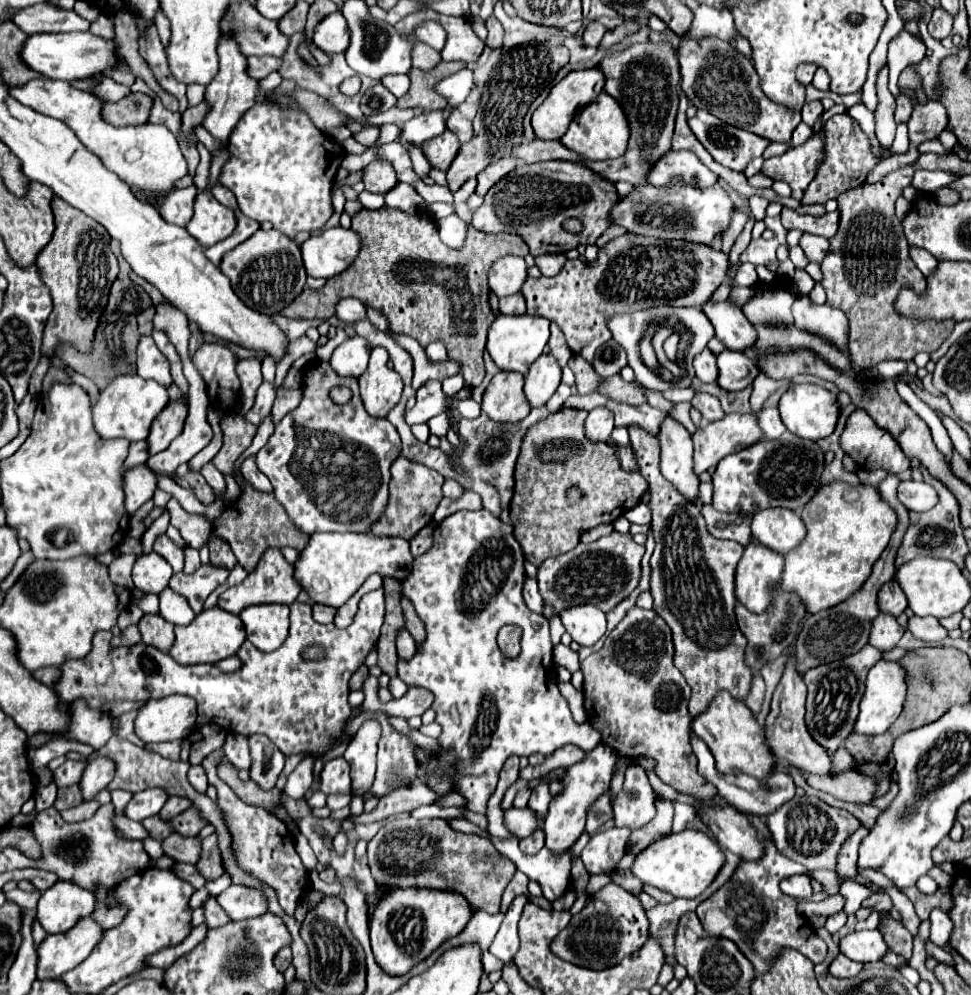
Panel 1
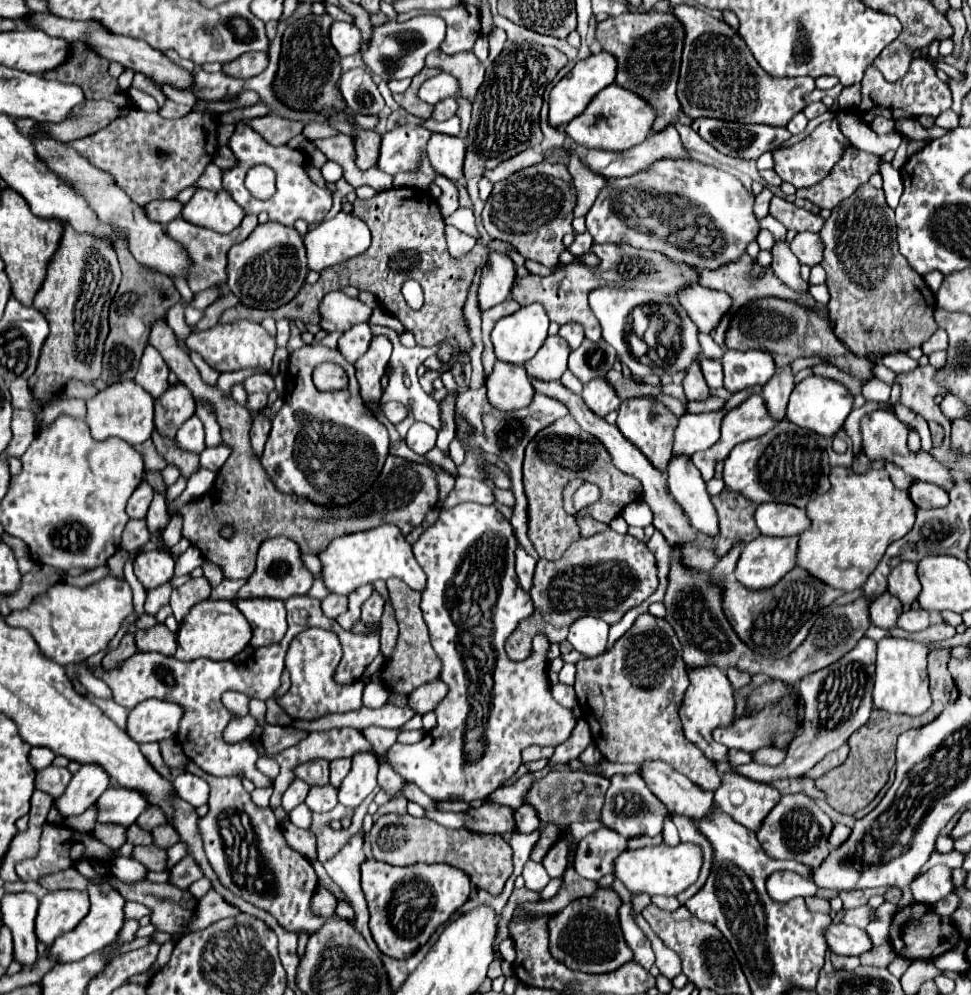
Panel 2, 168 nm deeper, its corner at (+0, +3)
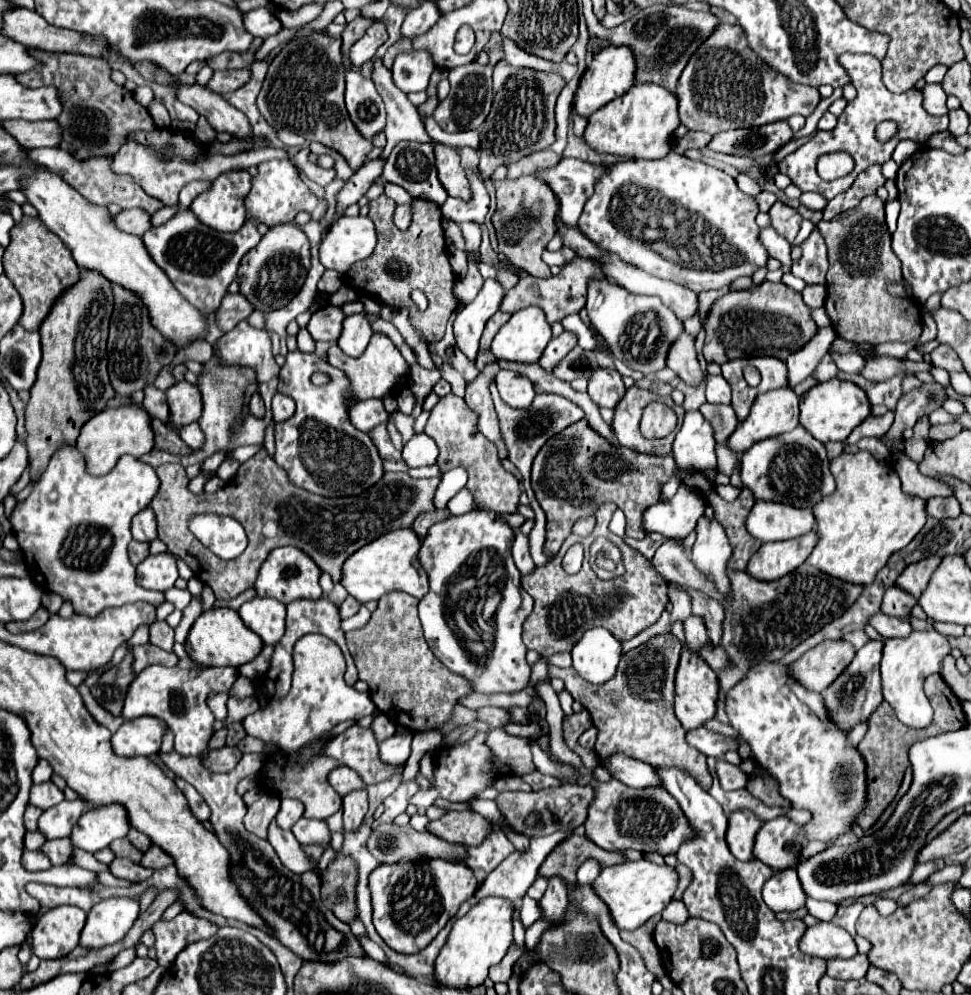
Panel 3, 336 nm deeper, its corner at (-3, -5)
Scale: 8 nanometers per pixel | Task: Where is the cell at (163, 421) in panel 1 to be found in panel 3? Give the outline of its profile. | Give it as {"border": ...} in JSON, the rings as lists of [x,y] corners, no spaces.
{"border":[[[176,382],[166,390],[168,406],[170,406],[170,426],[180,430],[182,426],[196,422],[202,414],[202,396],[200,390],[192,384]]]}

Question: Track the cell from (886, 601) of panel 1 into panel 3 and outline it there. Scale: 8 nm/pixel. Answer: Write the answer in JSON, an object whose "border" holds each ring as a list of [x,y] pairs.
{"border":[[[940,558],[936,560],[920,560],[920,562],[914,562],[910,564],[896,580],[898,588],[902,588],[904,592],[908,592],[910,596],[914,596],[916,600],[922,596],[922,592],[926,590],[928,586],[928,580],[934,572],[934,568],[940,564]]]}

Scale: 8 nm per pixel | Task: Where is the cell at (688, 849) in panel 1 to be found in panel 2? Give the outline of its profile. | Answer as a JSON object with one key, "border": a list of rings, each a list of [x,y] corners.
{"border":[[[659,844],[645,846],[635,850],[625,850],[615,858],[613,876],[623,882],[623,886],[631,892],[631,896],[649,894],[649,896],[677,896],[687,886],[695,882],[701,868],[701,850],[695,844],[679,844],[675,848]]]}

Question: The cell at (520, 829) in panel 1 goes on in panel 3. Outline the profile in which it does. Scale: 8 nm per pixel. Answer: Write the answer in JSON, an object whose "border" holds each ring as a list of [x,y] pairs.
{"border":[[[452,810],[446,816],[430,822],[428,830],[448,842],[478,846],[492,834],[492,824],[476,812],[454,812]]]}

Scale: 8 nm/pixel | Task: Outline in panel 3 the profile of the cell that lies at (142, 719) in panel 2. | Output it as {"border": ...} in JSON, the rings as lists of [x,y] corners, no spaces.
{"border":[[[142,716],[126,720],[118,732],[112,736],[112,748],[118,756],[150,756],[156,754],[162,746],[164,732],[168,730],[166,722],[154,716]]]}

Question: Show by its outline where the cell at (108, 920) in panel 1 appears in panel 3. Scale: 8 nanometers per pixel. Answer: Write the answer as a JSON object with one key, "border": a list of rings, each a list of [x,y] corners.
{"border":[[[182,912],[172,920],[158,920],[152,930],[156,934],[156,950],[158,950],[158,964],[168,968],[174,958],[192,942],[210,938],[218,932],[218,924],[198,918],[190,912]]]}

